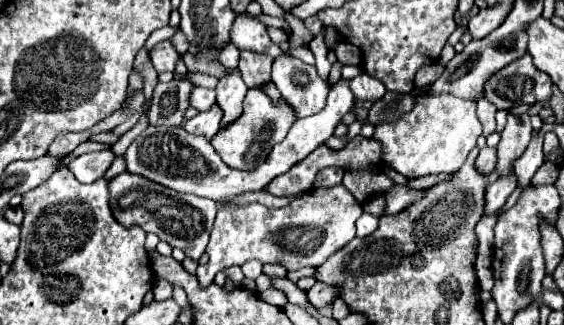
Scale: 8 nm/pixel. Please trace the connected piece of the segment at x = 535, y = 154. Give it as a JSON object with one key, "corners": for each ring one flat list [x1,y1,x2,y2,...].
{"corners":[[531,139,527,151,515,161,515,175,517,175,517,189,525,191,525,187,529,187,535,171,541,167,541,163,545,161,543,155,543,139]]}

